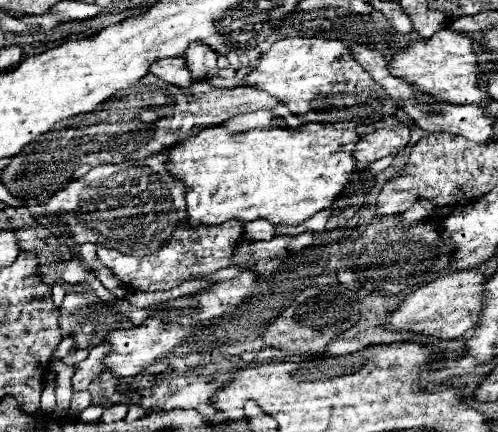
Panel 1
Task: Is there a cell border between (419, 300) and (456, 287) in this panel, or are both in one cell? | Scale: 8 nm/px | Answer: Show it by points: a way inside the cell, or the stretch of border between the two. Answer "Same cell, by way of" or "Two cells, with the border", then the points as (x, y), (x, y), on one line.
Same cell, by way of (439, 297)

